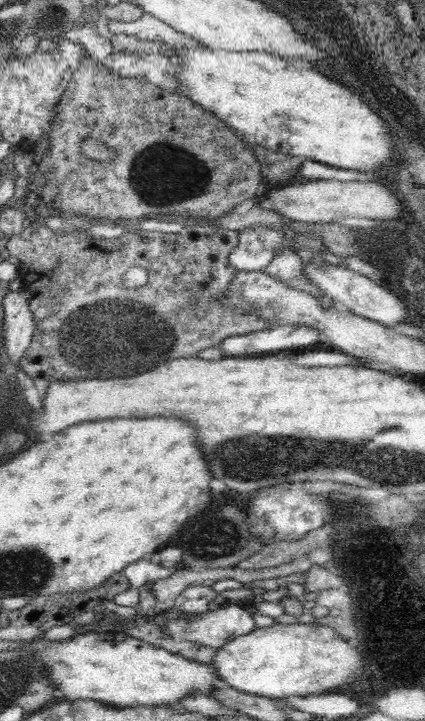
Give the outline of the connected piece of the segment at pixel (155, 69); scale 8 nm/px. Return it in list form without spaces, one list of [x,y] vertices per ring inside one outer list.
[[[114,52],[100,62],[102,69],[112,72],[114,76],[146,77],[156,87],[179,90],[179,80],[175,77],[178,70],[177,57],[166,57],[160,54],[125,54]]]

